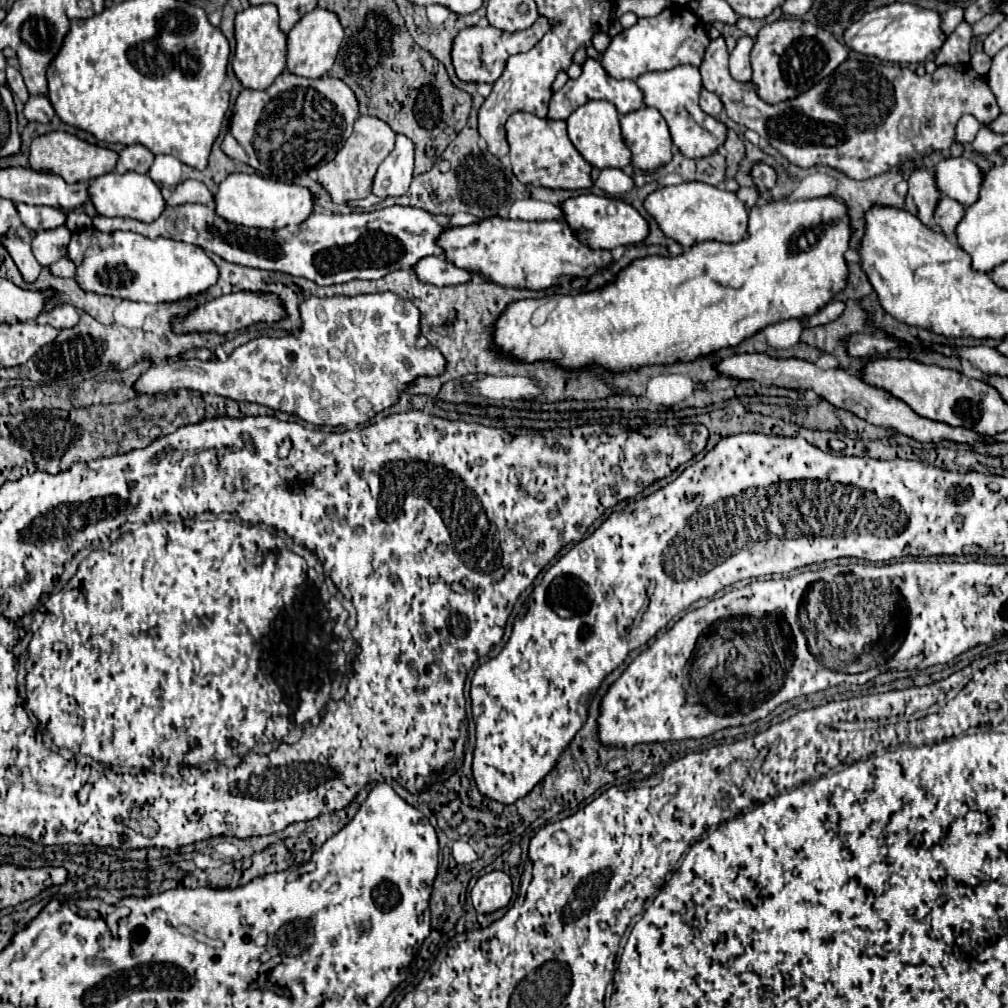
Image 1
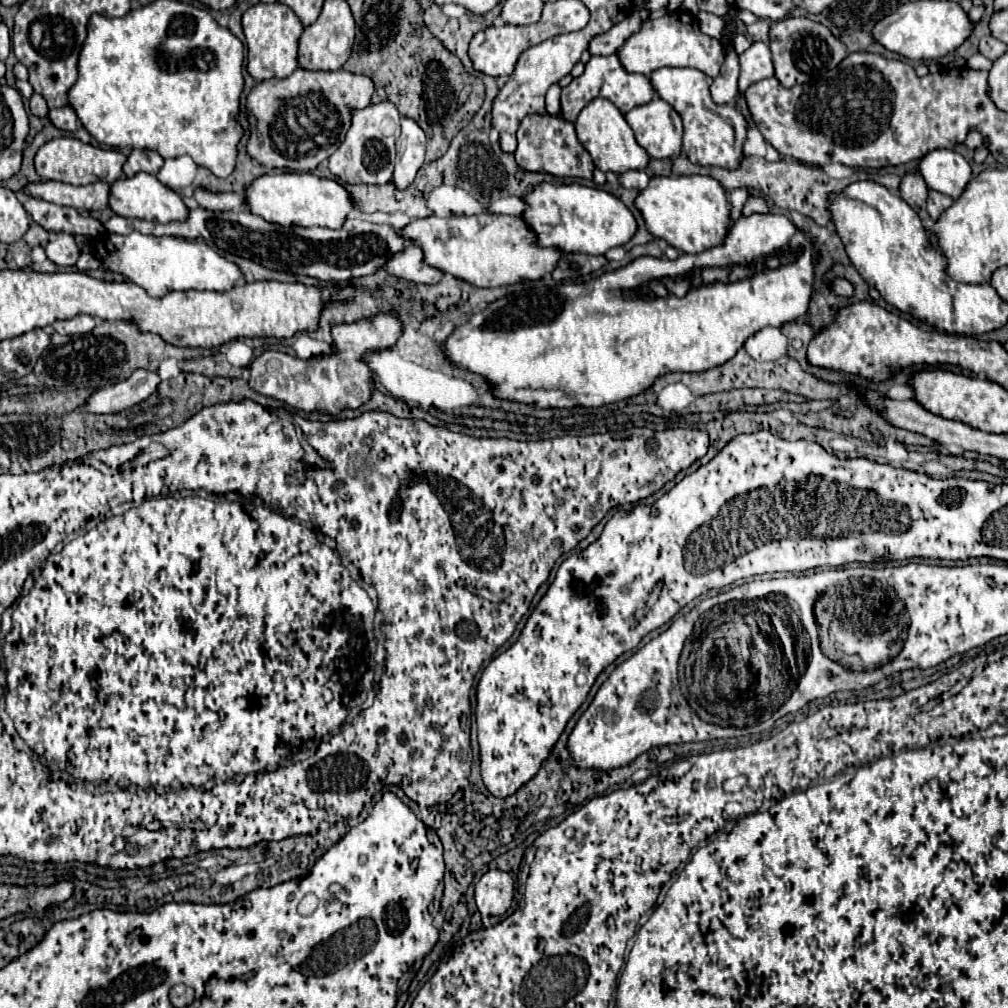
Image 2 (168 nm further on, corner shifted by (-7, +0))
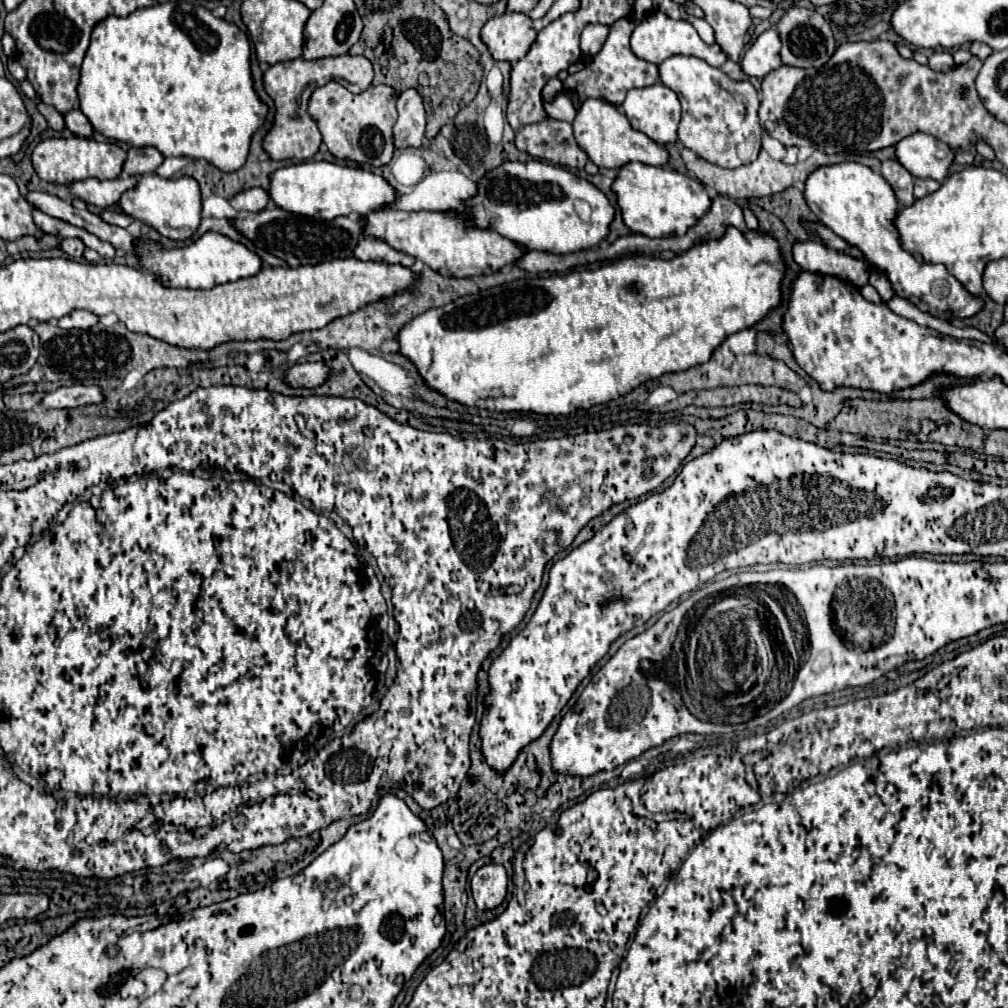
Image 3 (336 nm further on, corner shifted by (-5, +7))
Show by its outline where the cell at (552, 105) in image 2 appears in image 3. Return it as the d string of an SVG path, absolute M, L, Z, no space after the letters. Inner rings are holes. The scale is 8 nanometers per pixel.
M565 93L557 95L551 103L547 103L545 111L549 113L551 119L559 119L559 121L567 121L567 123L571 123L575 119L575 113L577 113L577 109L573 107L571 99Z

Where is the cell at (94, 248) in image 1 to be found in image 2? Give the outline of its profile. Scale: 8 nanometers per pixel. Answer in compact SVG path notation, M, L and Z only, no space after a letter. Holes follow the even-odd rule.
M131 232L127 236L121 236L121 242L109 248L107 238L109 236L101 238L99 242L93 242L95 254L101 258L103 268L125 276L129 282L145 288L145 292L153 298L161 298L171 290L227 292L241 280L239 268L227 258L219 256L205 242L191 242L183 238L171 238L171 236L157 238L157 236Z

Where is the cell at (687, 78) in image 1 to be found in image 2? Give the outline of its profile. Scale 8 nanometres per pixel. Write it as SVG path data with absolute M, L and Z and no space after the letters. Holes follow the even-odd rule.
M659 68L649 76L659 98L669 102L683 120L683 152L699 166L739 166L747 134L745 118L731 106L715 106L709 96L711 78L697 68Z

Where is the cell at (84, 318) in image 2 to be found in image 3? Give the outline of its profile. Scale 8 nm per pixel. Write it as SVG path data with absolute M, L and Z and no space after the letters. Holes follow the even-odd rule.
M73 311L59 319L59 327L61 329L89 329L89 327L97 325L97 319L99 317L89 311Z

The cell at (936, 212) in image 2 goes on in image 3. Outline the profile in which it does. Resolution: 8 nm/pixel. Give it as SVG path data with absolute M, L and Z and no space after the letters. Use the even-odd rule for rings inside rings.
M915 179L913 195L915 195L915 199L921 199L921 197L937 191L937 187L941 187L941 185L935 179Z

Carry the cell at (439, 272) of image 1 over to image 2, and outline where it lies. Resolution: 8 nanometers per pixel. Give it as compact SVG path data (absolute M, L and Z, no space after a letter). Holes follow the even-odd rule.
M417 244L407 246L407 250L403 250L403 254L395 254L395 258L391 258L387 262L387 266L383 266L387 272L395 274L397 278L415 282L415 284L437 284L443 278L443 272L427 266L423 262L423 250Z

